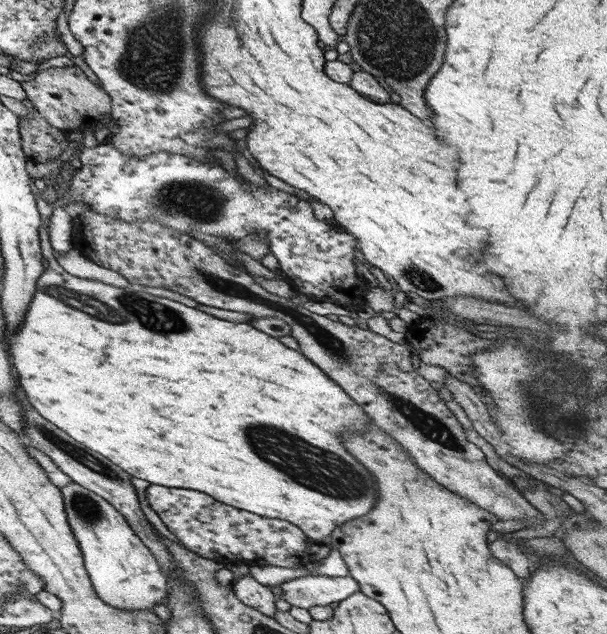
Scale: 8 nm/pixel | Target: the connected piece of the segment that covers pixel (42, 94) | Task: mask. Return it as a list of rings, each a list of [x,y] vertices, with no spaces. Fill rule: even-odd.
[[[75,65],[50,67],[36,72],[32,80],[21,82],[26,97],[36,111],[52,127],[61,131],[89,129],[95,125],[100,115],[109,113],[111,101],[109,95],[84,75],[84,71]]]

